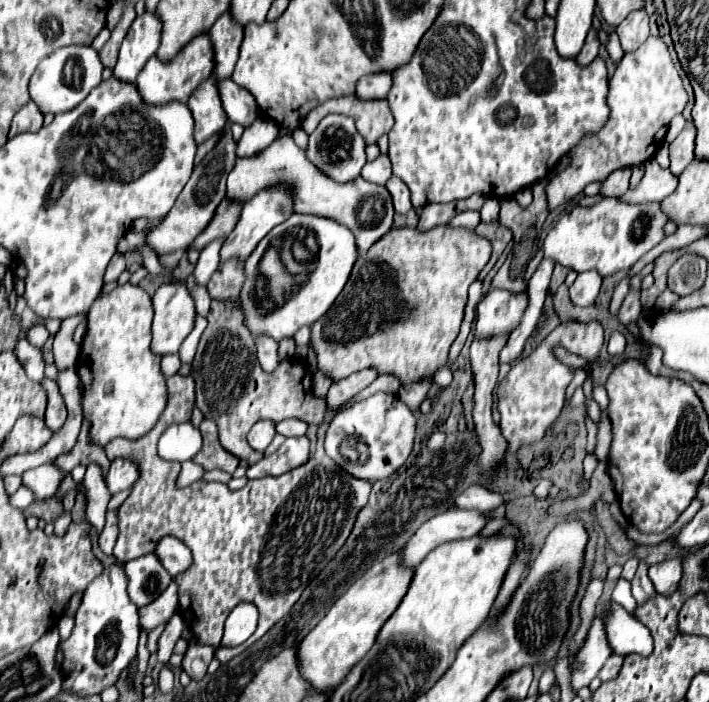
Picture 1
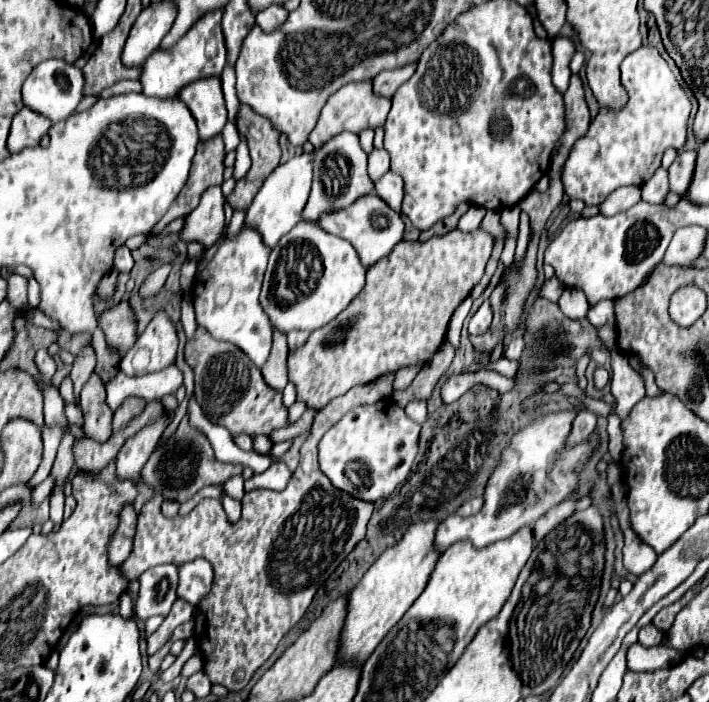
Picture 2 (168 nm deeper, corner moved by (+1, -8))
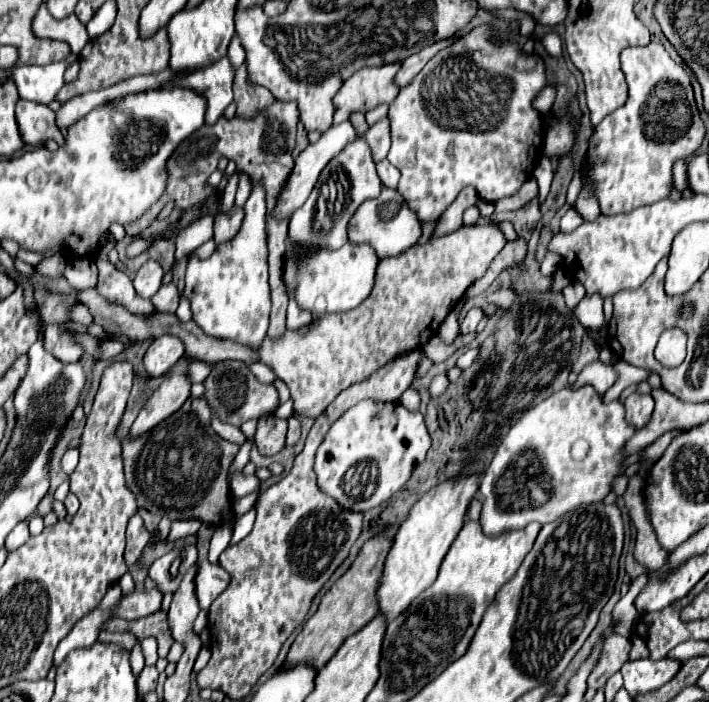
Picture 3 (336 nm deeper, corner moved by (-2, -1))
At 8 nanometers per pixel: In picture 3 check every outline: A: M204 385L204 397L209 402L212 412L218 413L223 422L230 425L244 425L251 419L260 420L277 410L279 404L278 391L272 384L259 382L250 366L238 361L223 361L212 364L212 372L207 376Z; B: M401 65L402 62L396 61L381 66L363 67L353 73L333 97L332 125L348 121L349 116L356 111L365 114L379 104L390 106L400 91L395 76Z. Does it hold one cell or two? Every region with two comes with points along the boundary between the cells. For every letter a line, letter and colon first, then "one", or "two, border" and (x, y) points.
A: one
B: one

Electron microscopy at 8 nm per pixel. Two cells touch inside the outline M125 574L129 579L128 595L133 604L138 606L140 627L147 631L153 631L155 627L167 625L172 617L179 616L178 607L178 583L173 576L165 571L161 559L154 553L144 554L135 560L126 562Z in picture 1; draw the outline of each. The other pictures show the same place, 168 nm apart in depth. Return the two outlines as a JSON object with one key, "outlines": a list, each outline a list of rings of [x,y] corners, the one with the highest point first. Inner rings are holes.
{"outlines":[[[[154,553],[144,554],[126,562],[124,568],[129,579],[129,599],[138,607],[145,606],[162,596],[169,584],[174,581],[173,576],[165,571],[161,559]]],[[[172,581],[162,596],[145,606],[138,607],[140,627],[153,631],[160,624],[167,625],[172,617],[179,616],[179,611],[178,583]]]]}

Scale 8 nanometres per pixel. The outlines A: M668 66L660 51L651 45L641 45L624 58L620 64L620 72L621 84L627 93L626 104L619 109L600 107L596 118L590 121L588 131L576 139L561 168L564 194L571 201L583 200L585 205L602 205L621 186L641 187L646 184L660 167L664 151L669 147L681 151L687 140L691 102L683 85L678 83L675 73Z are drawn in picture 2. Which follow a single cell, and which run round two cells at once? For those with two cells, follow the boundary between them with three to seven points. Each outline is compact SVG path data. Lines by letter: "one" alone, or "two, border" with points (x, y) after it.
A: one

